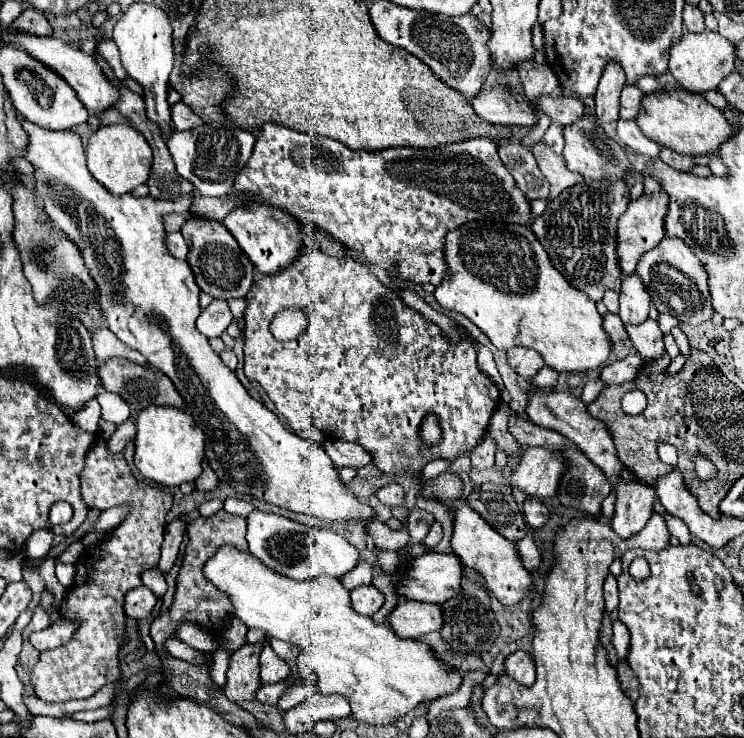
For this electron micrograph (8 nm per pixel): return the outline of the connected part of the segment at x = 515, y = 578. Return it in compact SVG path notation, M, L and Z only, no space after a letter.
M440 474L438 478L424 482L420 494L424 496L436 496L442 504L450 506L454 510L454 536L452 536L452 548L454 554L460 558L460 562L476 572L480 572L486 580L486 588L500 600L504 606L514 606L526 598L526 594L532 588L532 574L522 564L522 558L518 554L518 548L514 542L500 536L496 530L492 530L478 512L474 512L468 502L462 498L462 482L454 474Z

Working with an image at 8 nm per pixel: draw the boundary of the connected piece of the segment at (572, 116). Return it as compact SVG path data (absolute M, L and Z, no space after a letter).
M542 96L536 100L536 106L540 106L554 122L560 122L564 126L574 124L580 116L586 114L584 102L574 96L560 96L560 98Z

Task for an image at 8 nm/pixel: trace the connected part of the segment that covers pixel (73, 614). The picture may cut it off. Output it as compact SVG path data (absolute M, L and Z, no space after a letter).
M96 438L96 444L90 448L90 454L86 456L84 470L80 472L80 484L82 484L82 498L90 508L110 508L110 506L130 506L130 514L96 546L90 546L84 550L84 554L74 562L76 576L74 584L66 590L66 596L60 604L60 616L72 622L78 622L80 626L72 634L72 640L68 644L62 644L54 650L42 652L40 660L34 664L30 672L30 682L34 686L34 694L40 700L46 702L66 702L74 698L90 698L94 696L104 684L116 682L116 668L118 664L118 652L128 642L126 638L126 614L124 614L124 594L130 588L136 588L142 584L140 576L144 570L158 565L160 558L160 546L162 536L166 528L166 514L172 506L172 494L166 490L160 490L156 486L148 486L140 480L136 480L124 460L122 454L108 454L106 440Z

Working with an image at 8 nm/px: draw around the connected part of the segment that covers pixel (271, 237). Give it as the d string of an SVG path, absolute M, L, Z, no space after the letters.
M268 204L238 206L222 220L222 224L236 238L236 242L246 252L246 256L250 258L254 268L258 272L262 272L264 276L276 274L276 272L288 268L288 264L292 264L292 260L296 260L296 256L300 254L300 248L314 244L314 238L308 236L292 216L288 216L286 212L280 212L278 208L272 208Z

